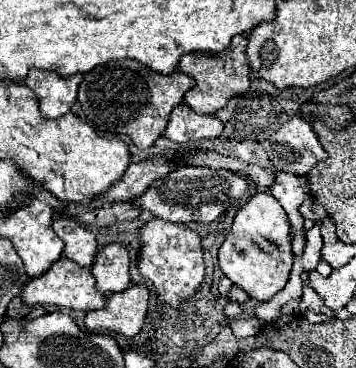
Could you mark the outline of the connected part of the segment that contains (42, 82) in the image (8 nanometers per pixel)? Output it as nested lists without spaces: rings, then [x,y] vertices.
[[[31,68],[25,78],[25,86],[29,86],[37,94],[39,108],[45,118],[61,118],[75,104],[77,86],[81,78],[83,78],[81,74],[61,78],[55,76],[53,72]]]

